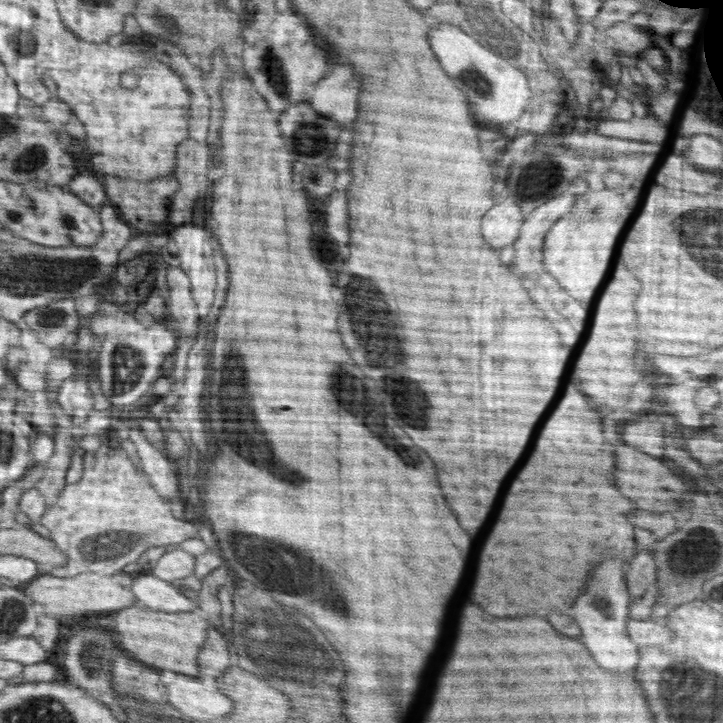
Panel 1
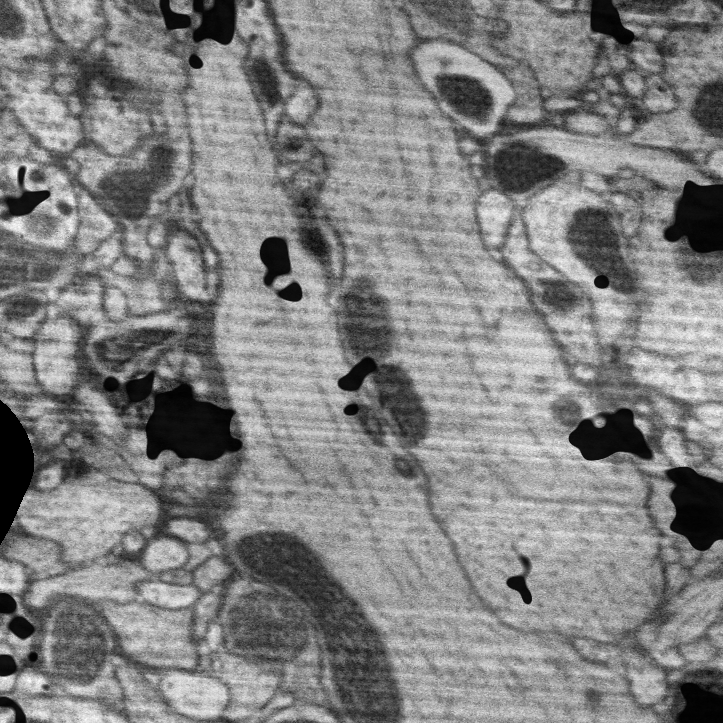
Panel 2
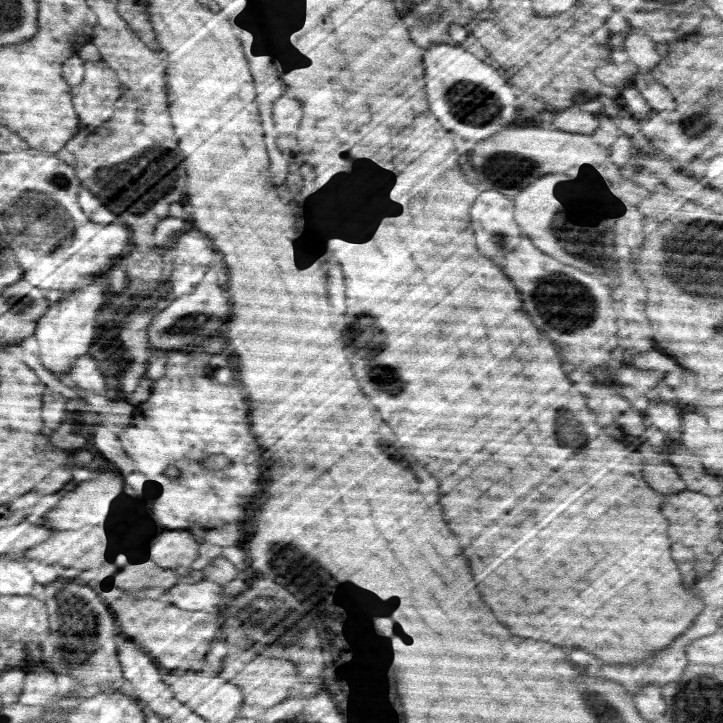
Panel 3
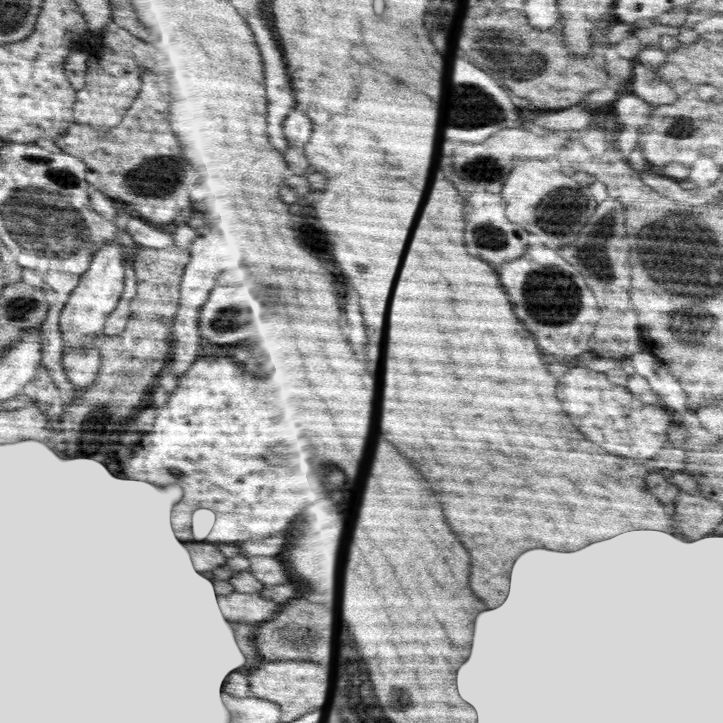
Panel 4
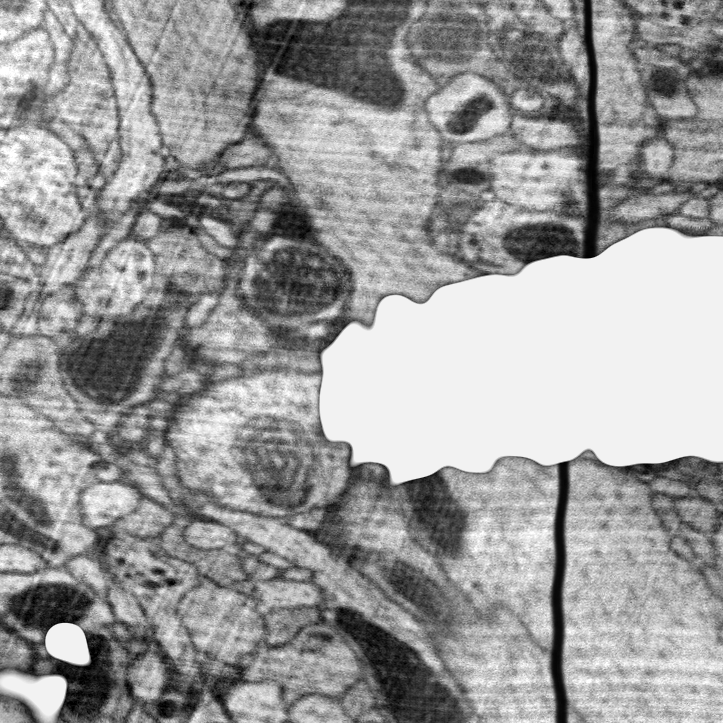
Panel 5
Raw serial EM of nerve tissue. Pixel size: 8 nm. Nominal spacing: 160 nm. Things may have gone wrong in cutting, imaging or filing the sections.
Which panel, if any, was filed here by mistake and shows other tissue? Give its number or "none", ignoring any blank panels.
none

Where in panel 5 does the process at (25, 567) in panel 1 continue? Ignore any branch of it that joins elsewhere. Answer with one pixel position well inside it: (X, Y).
(1, 559)

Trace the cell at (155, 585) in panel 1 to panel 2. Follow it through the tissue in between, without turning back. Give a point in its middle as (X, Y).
(175, 598)

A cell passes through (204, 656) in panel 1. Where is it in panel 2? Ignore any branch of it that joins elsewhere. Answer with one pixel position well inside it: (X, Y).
(207, 608)

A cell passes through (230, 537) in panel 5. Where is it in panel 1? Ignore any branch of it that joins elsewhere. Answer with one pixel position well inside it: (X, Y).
(175, 565)

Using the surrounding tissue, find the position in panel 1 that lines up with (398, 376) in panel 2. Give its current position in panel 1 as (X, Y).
(401, 376)

